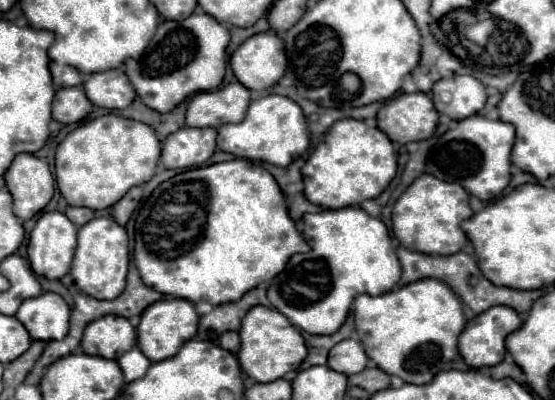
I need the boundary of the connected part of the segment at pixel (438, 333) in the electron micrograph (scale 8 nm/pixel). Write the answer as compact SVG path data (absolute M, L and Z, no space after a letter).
M420 279L416 283L400 287L398 291L388 291L376 297L358 295L354 299L354 319L356 333L364 345L366 355L382 371L386 371L388 375L398 375L406 383L430 383L436 377L436 373L444 371L458 353L458 337L466 325L458 295L438 279Z

